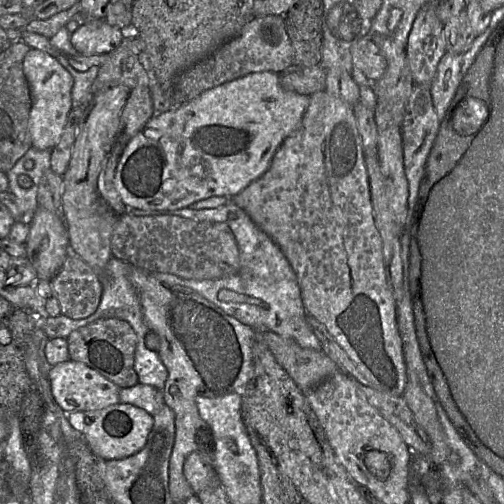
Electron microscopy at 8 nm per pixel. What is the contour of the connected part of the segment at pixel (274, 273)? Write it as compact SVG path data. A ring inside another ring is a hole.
M228 201L224 205L219 206L217 208L212 208L212 209L195 210L195 209L186 207L186 208L178 209L178 210L158 211L158 212L167 212L167 214L181 216L183 218L194 220L194 221L198 221L198 222L224 223L224 224L226 224L230 228L230 230L232 231L232 233L233 233L233 235L235 237L235 240L236 240L238 248L239 248L239 254L240 254L240 270L239 270L239 272L237 274L234 274L234 275L230 275L230 276L226 276L226 277L218 278L218 279L194 280L194 279L184 279L184 278L178 277L178 276L176 276L174 274L152 273L153 276L158 281L160 281L161 283L163 283L163 284L165 284L167 286L183 286L183 287L189 288L189 289L197 292L198 294L200 294L201 296L203 296L204 298L206 298L207 300L212 302L213 304L215 304L216 306L218 306L225 313L227 313L228 315L234 317L239 322L241 322L241 323L243 323L245 325L249 325L250 327L252 327L252 328L254 328L256 330L268 330L268 331L271 331L271 332L273 332L273 333L275 333L275 334L277 334L277 335L279 335L279 336L281 336L283 338L292 339L293 341L298 343L303 348L313 349L313 350L316 350L316 351L321 351L322 350L320 341L315 336L315 334L313 333L313 331L311 330L311 328L308 326L308 324L306 322L307 313L306 313L306 310L305 310L303 302L302 302L300 287L299 287L298 279L297 279L297 276L296 276L295 272L293 271L292 267L290 266L290 264L289 264L289 262L287 260L287 258L285 257L285 255L283 254L281 249L278 247L278 245L267 234L265 234L262 230L260 230L251 221L249 216L241 208L237 207L236 205L234 205L234 203L232 203L232 201ZM223 291L233 291L233 292L236 292L238 294L244 294L244 295L247 295L247 296L252 297L252 298L260 299L264 303L264 306L260 306L260 305L257 305L257 304L251 304L251 303L244 303L244 302L223 301L223 300L219 299L219 294L223 293Z

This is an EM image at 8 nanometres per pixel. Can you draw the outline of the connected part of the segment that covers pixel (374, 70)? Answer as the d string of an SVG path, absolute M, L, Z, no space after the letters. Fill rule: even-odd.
M369 36L362 37L351 47L351 57L353 67L360 69L371 82L380 79L386 71L386 59Z

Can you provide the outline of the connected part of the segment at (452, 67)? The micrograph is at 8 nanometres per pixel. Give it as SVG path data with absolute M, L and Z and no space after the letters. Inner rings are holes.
M486 29L481 35L475 37L471 48L467 52L463 54L446 52L441 57L436 76L430 87L433 106L438 118L438 128L440 128L440 124L446 115L462 78L473 64L477 54L490 35L491 29Z

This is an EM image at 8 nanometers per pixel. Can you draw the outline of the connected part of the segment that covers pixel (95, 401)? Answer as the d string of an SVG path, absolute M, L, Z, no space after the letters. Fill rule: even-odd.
M68 360L51 367L51 392L64 413L96 411L120 403L120 387L82 362Z

